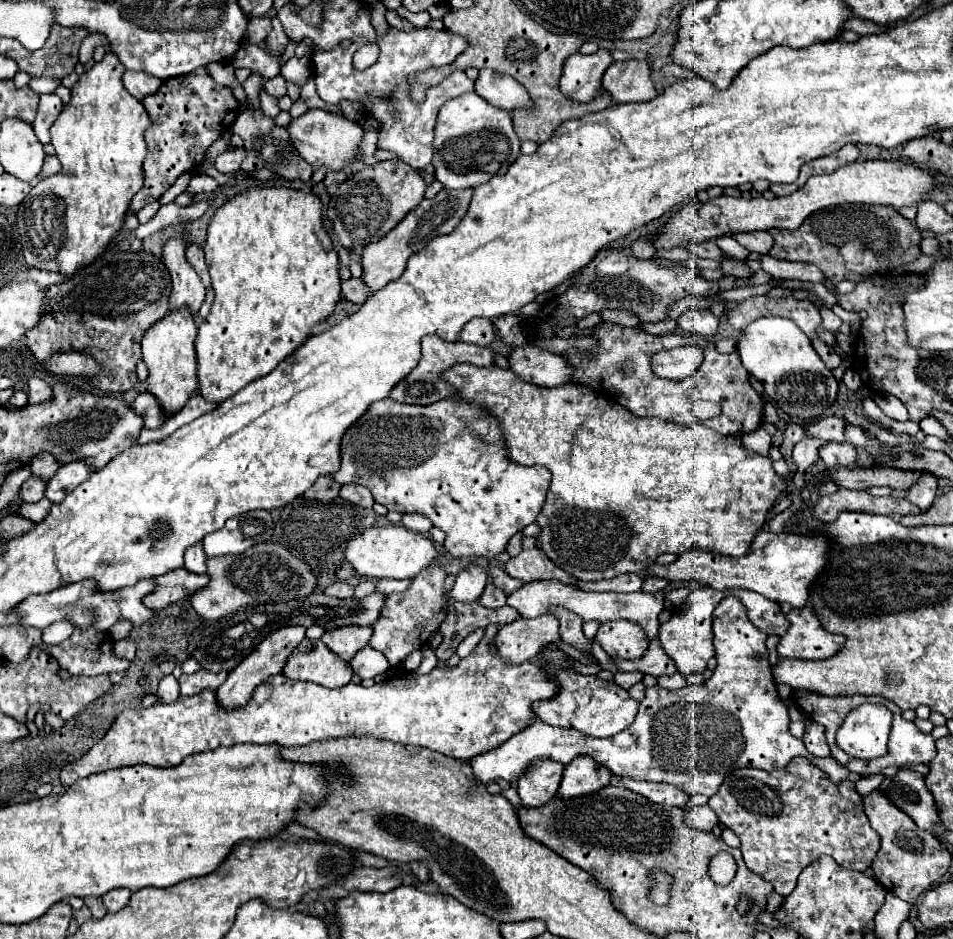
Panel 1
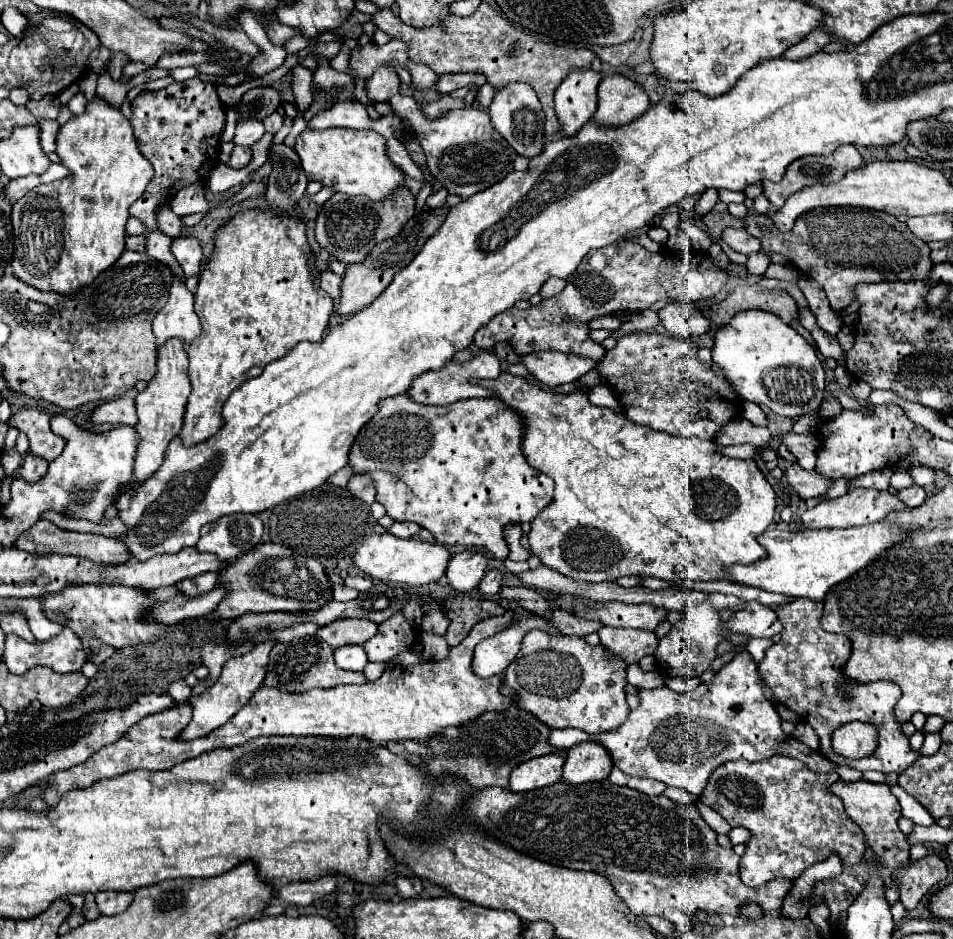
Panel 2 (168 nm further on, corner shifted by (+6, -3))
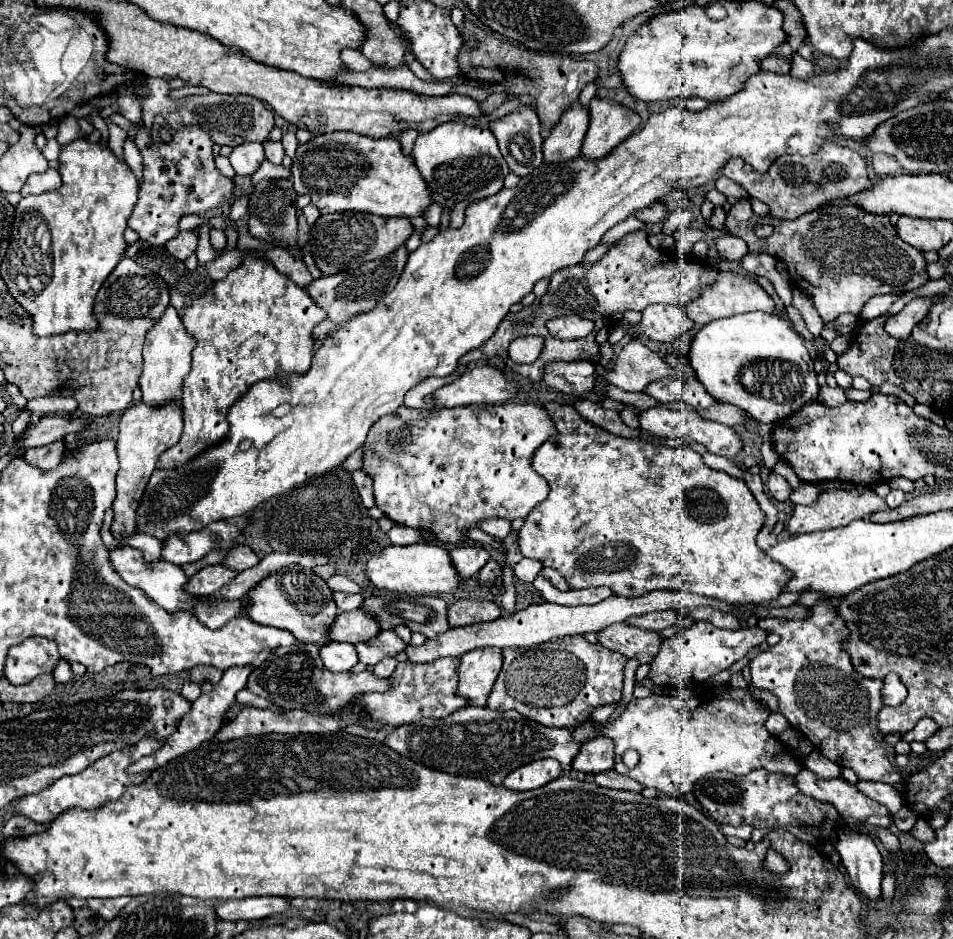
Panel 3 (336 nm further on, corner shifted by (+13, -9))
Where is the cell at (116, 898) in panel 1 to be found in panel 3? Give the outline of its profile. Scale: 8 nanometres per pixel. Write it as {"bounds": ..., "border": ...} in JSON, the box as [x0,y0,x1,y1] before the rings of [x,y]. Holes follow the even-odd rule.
{"bounds":[88,898,130,920],"border":[[[92,898],[92,900],[88,900],[88,908],[92,908],[104,920],[112,920],[128,902],[130,902],[130,898],[112,898],[112,900]]]}

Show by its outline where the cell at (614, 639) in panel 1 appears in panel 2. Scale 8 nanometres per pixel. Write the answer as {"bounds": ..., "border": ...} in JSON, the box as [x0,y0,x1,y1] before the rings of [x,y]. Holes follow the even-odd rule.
{"bounds":[599,626,659,664],"border":[[[601,626],[599,638],[605,648],[613,650],[621,658],[625,658],[629,664],[639,662],[643,656],[653,654],[659,644],[659,638],[655,632],[613,628],[613,626]]]}

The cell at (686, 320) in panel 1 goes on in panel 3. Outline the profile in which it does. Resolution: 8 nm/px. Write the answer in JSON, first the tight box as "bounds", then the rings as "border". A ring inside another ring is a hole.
{"bounds":[624,304,694,342],"border":[[[652,304],[642,312],[642,320],[638,324],[624,322],[626,334],[634,336],[646,336],[654,342],[672,342],[680,334],[688,332],[694,326],[694,322],[688,318],[688,314],[670,304]]]}

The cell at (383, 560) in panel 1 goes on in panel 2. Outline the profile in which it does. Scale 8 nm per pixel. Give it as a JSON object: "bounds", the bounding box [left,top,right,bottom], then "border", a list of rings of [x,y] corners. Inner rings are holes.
{"bounds":[355,532,451,586],"border":[[[389,532],[385,534],[373,534],[369,536],[355,554],[355,566],[369,574],[371,578],[383,580],[383,582],[397,582],[407,586],[425,586],[439,582],[445,576],[445,568],[451,560],[451,552],[437,542],[423,542],[417,538],[397,538]]]}

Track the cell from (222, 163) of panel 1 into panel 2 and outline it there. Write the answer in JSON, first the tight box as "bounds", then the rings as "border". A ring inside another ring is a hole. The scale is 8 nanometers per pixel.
{"bounds":[229,146,253,168],"border":[[[235,146],[233,152],[231,152],[231,160],[229,160],[229,166],[231,168],[245,168],[253,158],[253,152],[251,148],[245,148],[245,146]]]}

